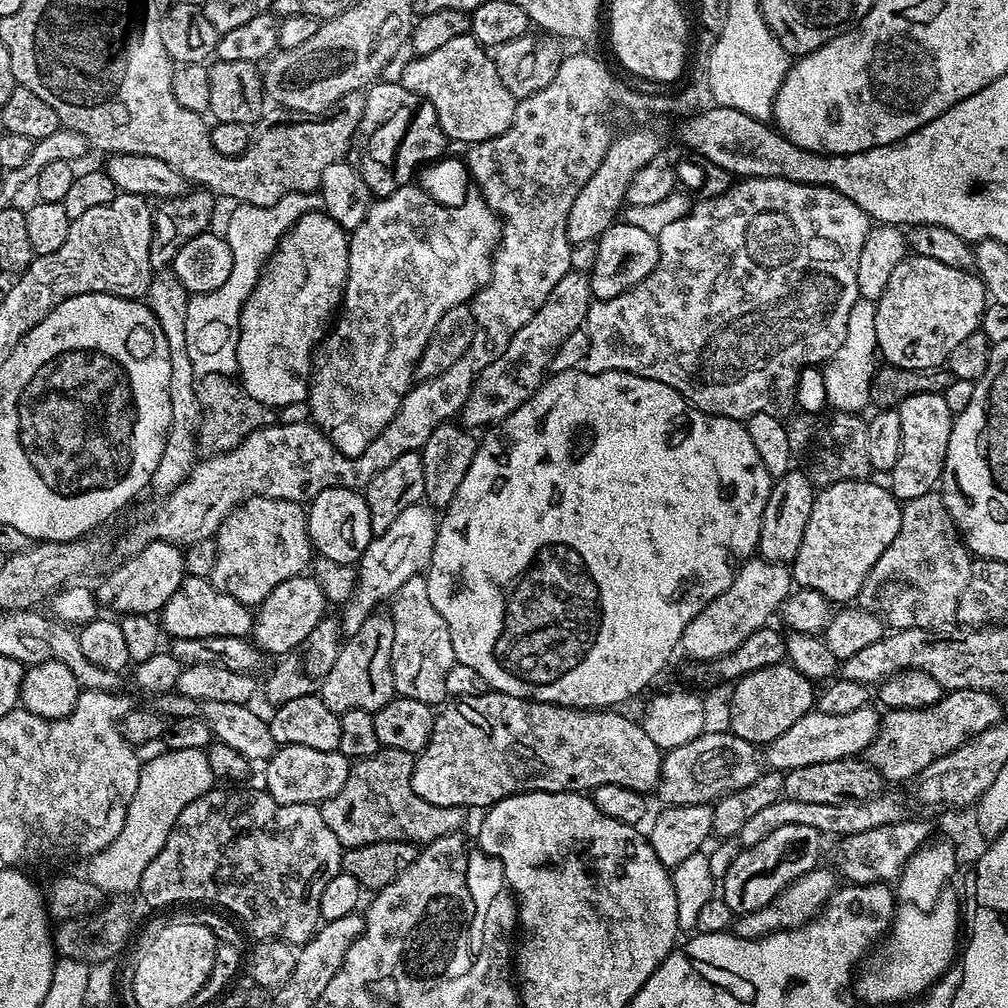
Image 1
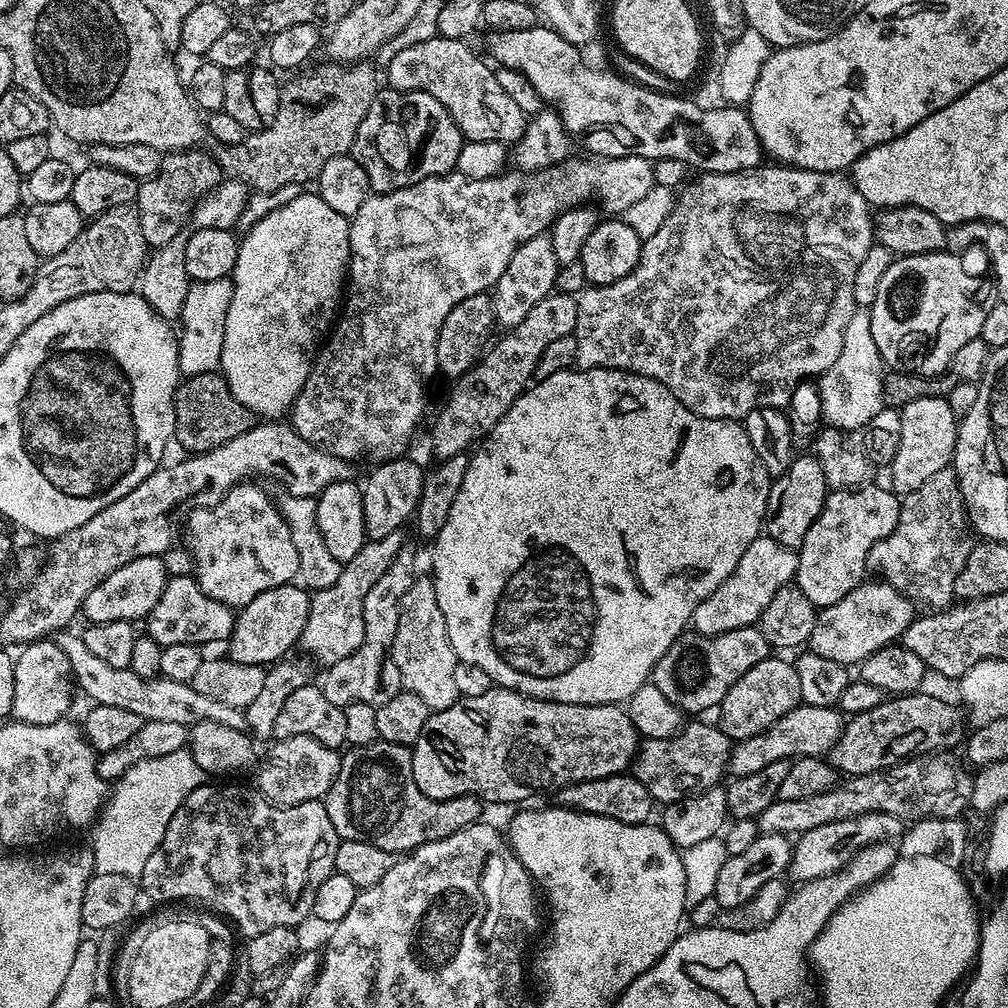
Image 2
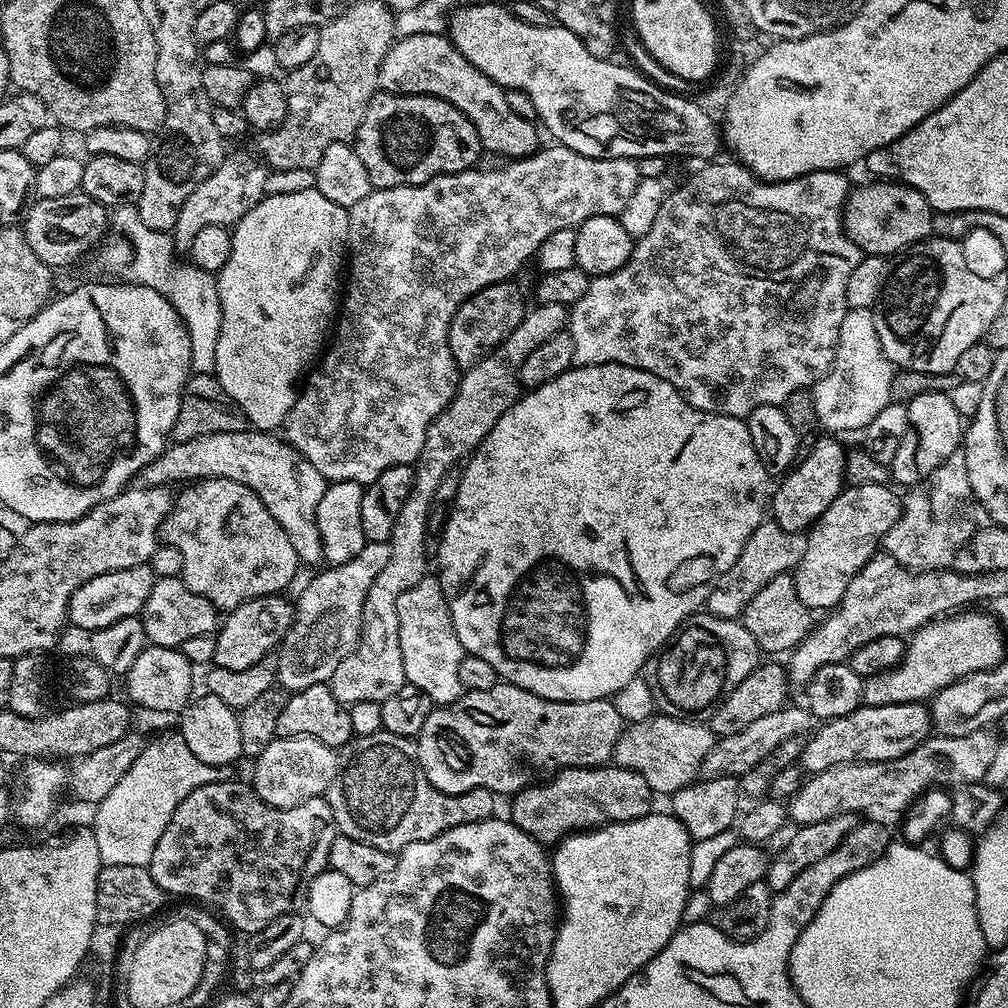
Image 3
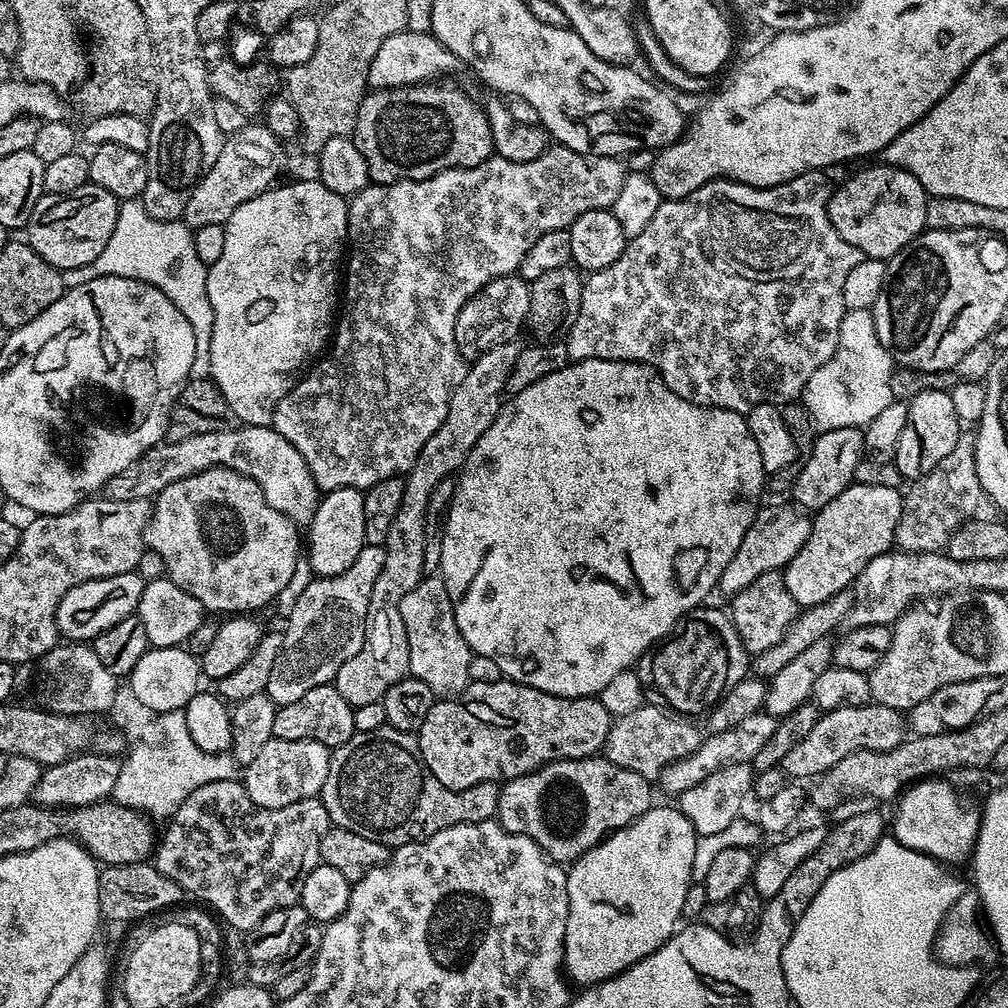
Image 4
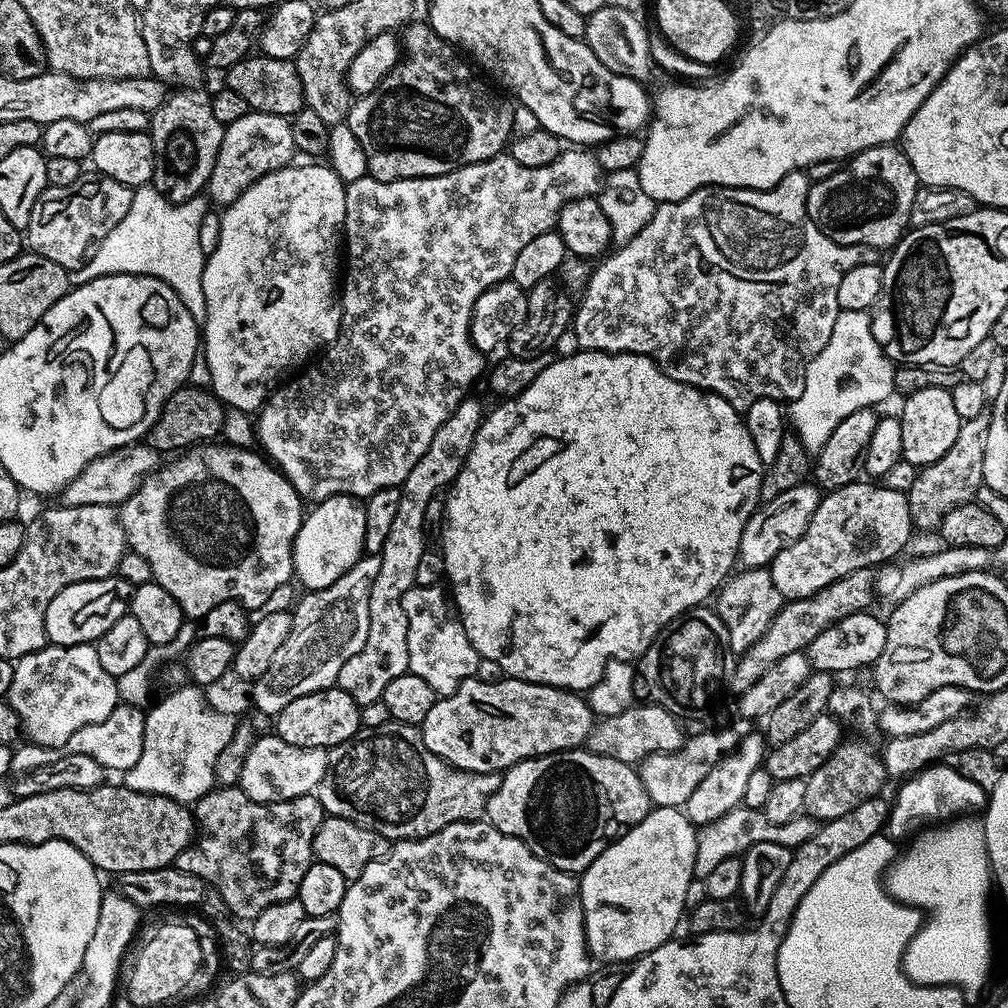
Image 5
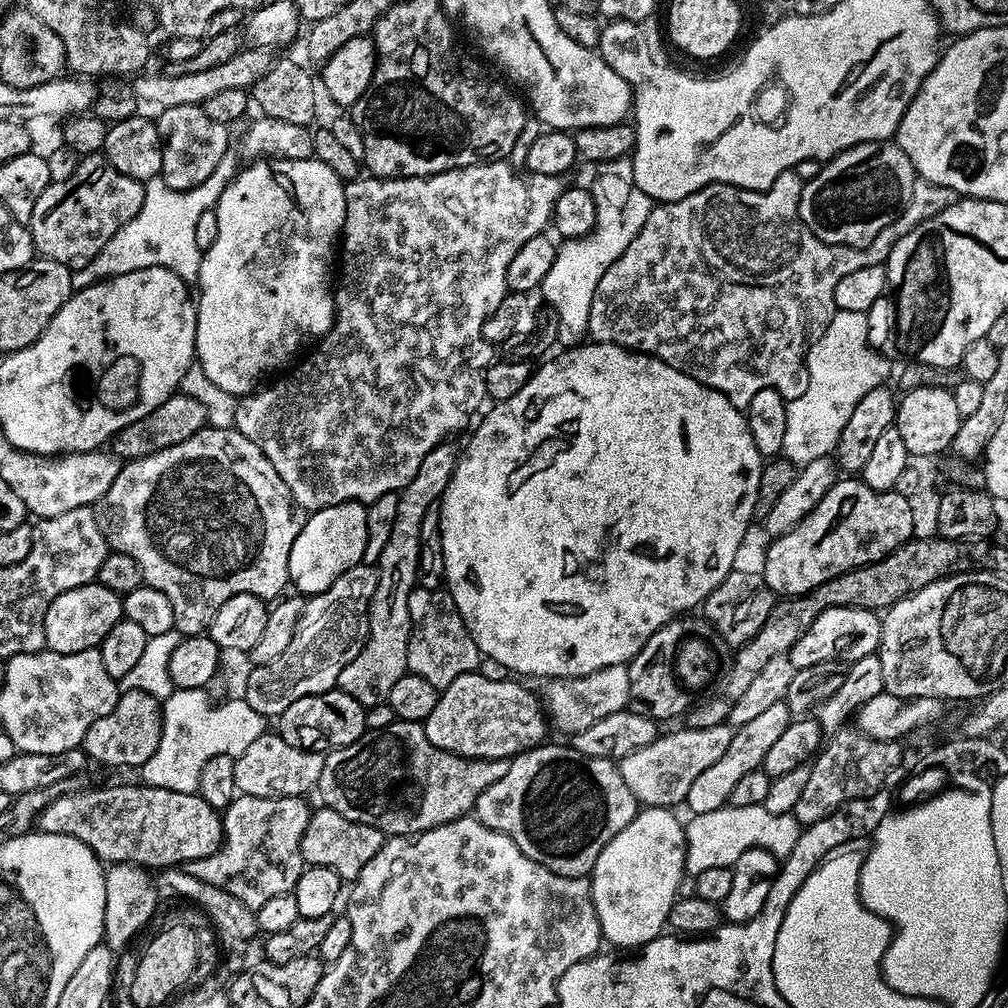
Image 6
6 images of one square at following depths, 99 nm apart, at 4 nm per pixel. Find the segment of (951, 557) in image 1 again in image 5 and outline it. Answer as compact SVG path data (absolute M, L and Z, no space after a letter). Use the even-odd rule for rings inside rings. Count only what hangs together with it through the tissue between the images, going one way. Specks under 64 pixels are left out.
M987 411L978 414L978 418L963 421L958 430L958 438L954 438L954 446L938 458L938 462L923 465L916 473L914 486L910 486L907 492L908 505L910 506L910 518L917 529L932 528L939 529L942 518L954 510L959 504L970 504L976 499L976 491L984 484L984 463L986 462L986 434L990 426L990 415Z

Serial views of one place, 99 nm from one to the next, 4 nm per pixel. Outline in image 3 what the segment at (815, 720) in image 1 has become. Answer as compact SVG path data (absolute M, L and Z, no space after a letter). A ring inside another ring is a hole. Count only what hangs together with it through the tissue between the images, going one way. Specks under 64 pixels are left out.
M780 707L773 713L764 714L762 718L755 719L750 723L750 726L743 727L736 734L719 737L713 743L710 754L706 754L706 762L702 762L700 776L704 778L709 776L735 776L739 778L742 774L754 770L754 766L758 766L758 762L762 762L762 758L766 758L782 742L803 737L805 734L811 733L813 728L814 717L807 707Z

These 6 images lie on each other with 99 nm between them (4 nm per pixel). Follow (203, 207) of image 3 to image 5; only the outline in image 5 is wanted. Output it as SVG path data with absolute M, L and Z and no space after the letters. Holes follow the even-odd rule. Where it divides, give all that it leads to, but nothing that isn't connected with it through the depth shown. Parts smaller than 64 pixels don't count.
M249 110L246 114L242 114L242 118L238 118L238 122L230 122L225 127L222 146L218 150L214 170L208 179L207 199L220 204L216 206L230 205L250 185L258 182L258 178L279 168L289 167L293 163L292 156L296 155L289 117Z

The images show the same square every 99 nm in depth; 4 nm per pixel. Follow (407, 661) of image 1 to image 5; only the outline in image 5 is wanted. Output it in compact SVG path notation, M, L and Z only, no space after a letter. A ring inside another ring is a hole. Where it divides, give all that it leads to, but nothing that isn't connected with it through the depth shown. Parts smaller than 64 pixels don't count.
M414 586L402 594L402 610L406 610L408 671L427 682L437 697L454 694L464 680L473 679L482 659L474 650L449 593L442 589L440 586Z

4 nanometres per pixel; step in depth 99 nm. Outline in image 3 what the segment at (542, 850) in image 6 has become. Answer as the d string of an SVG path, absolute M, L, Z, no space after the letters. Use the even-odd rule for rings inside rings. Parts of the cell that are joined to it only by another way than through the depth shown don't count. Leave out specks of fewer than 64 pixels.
M615 766L564 768L547 780L515 793L510 800L510 819L540 845L552 846L569 834L605 824L625 824L628 820L649 815L654 808L652 799L654 793L650 786L646 786L646 778L634 774L634 770Z

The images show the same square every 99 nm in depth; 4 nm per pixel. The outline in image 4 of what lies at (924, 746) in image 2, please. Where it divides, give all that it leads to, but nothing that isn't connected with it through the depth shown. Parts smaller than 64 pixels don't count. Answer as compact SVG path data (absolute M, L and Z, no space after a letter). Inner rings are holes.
M875 702L846 705L844 708L827 709L814 722L810 734L798 742L782 758L780 767L784 769L785 777L796 782L808 782L820 776L834 766L834 762L842 762L846 754L854 754L858 750L890 750L898 746L906 738L906 716L899 708L882 706Z

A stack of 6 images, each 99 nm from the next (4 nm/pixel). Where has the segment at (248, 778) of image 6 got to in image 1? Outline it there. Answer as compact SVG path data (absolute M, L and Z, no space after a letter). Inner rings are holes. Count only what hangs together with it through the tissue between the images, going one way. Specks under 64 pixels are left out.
M310 746L277 747L272 757L266 762L263 787L278 802L283 804L321 805L325 800L334 798L342 786L346 786L350 761L339 750L323 752L310 750Z

